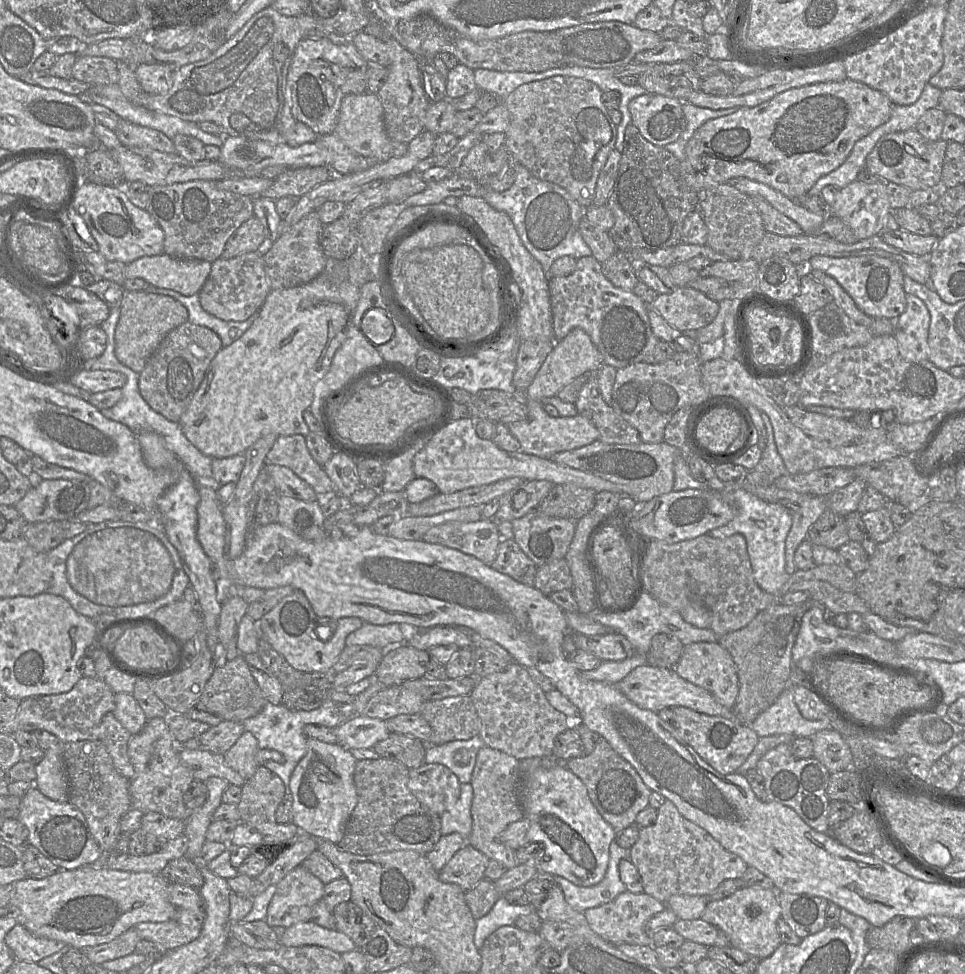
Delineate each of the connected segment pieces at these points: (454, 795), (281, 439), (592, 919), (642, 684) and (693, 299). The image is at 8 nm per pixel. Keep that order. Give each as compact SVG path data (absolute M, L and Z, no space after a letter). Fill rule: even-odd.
M424 763L409 770L411 793L422 805L440 816L457 802L460 785L457 776L442 764Z
M303 435L279 436L267 453L266 463L292 470L314 489L318 499L335 493L331 479L311 456Z
M625 891L619 894L614 900L589 908L583 912L590 928L604 941L612 945L651 945L651 934L646 925L657 913L663 911L666 904L658 901L646 893L632 893Z
M642 665L633 669L616 685L631 702L641 709L657 713L664 708L682 706L710 716L734 718L732 709L728 709L719 703L709 691L681 678L673 668Z
M689 286L677 287L670 294L658 294L652 308L675 330L698 330L710 324L719 303Z

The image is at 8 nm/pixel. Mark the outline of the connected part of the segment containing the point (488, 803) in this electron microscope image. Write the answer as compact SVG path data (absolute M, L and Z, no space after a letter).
M488 746L478 751L470 781L473 788L472 831L467 842L489 860L497 861L507 870L518 865L515 860L515 850L499 841L499 835L509 824L523 818L520 801L522 781L523 771L520 760Z

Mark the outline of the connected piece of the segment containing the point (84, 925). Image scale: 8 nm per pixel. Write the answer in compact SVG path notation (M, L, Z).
M82 866L58 870L42 879L26 877L14 882L14 895L9 907L31 934L65 943L74 949L87 949L105 944L142 922L165 922L175 917L177 908L169 901L169 882L152 872L129 872L115 869L93 869Z

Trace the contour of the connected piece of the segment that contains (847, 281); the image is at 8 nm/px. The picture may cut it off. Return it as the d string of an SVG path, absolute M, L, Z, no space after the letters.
M817 255L806 264L808 270L820 270L834 278L852 298L859 310L872 318L897 319L906 309L906 293L903 288L904 274L893 260L879 256L830 257Z

